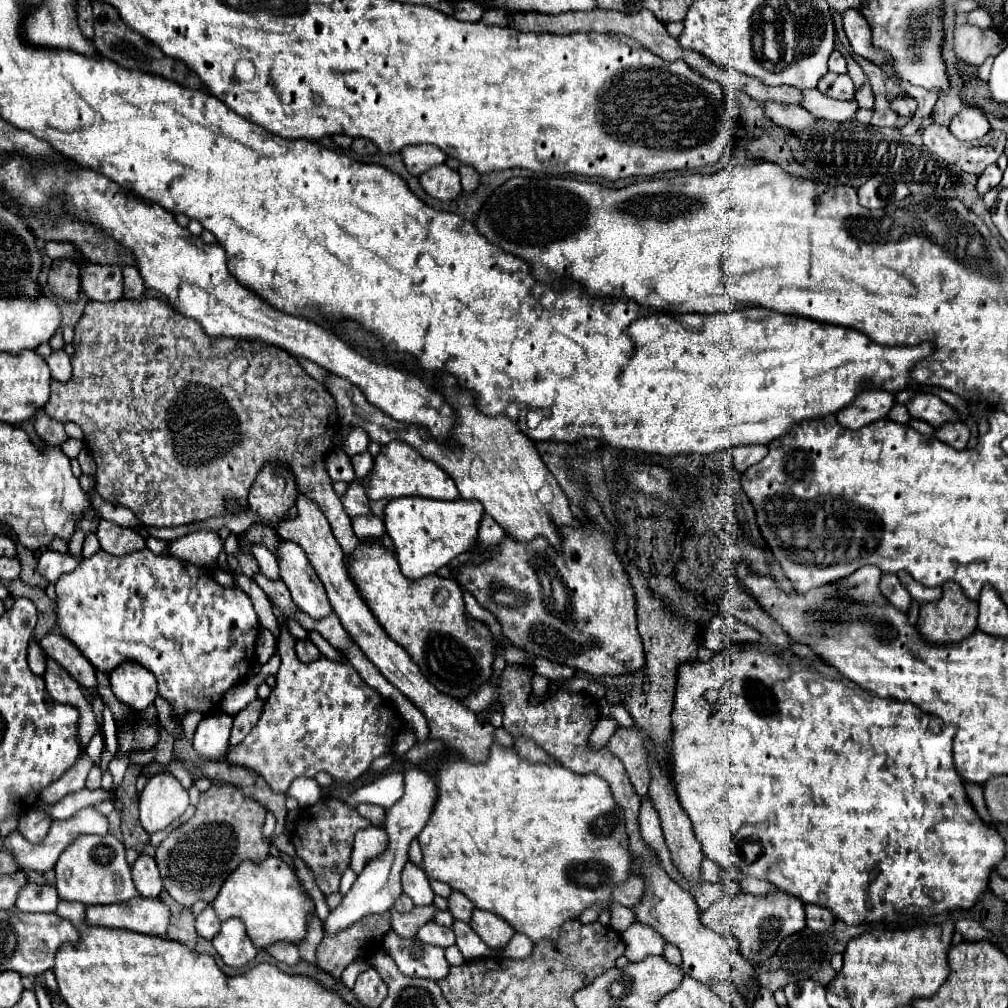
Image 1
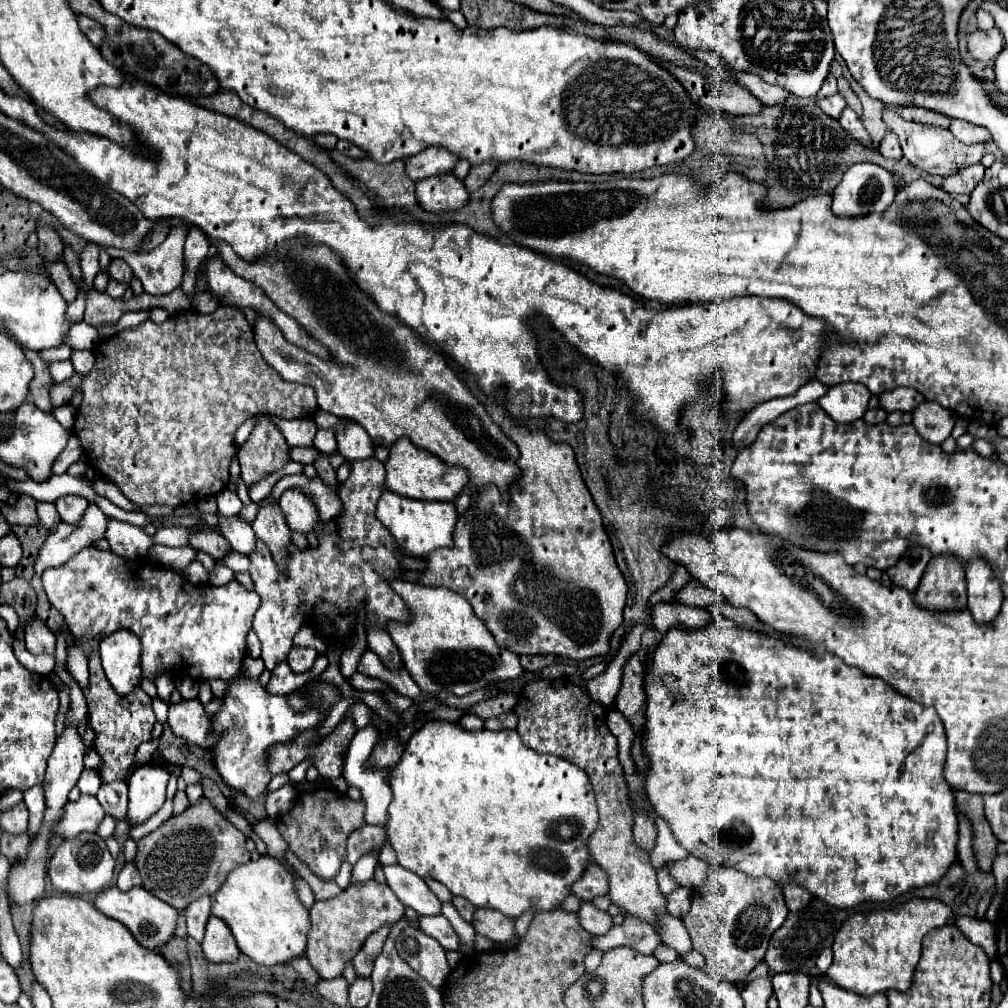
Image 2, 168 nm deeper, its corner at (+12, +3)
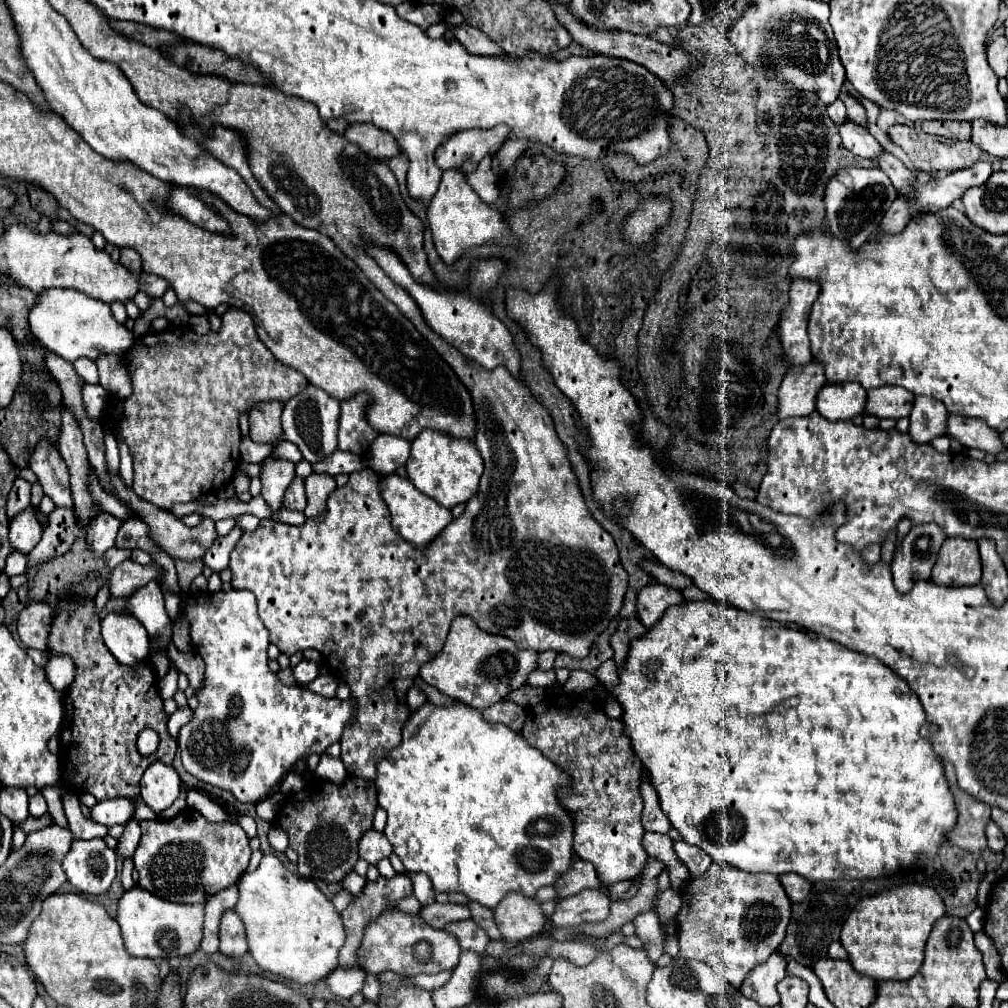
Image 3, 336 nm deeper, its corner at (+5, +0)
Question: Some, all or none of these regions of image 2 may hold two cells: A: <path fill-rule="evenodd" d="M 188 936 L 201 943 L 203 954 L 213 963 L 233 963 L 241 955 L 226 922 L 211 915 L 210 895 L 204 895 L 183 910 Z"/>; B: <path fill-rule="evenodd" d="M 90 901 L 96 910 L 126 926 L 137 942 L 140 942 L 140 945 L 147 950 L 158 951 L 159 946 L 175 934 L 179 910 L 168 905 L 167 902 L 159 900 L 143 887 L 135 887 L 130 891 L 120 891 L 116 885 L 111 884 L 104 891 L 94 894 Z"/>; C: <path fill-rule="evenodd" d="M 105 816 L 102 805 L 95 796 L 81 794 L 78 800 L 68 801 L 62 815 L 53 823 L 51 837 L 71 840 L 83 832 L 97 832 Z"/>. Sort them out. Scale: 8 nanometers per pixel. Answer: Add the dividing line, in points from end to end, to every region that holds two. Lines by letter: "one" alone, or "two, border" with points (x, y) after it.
A: two, border (211, 915), (206, 922), (201, 942)
B: one
C: one

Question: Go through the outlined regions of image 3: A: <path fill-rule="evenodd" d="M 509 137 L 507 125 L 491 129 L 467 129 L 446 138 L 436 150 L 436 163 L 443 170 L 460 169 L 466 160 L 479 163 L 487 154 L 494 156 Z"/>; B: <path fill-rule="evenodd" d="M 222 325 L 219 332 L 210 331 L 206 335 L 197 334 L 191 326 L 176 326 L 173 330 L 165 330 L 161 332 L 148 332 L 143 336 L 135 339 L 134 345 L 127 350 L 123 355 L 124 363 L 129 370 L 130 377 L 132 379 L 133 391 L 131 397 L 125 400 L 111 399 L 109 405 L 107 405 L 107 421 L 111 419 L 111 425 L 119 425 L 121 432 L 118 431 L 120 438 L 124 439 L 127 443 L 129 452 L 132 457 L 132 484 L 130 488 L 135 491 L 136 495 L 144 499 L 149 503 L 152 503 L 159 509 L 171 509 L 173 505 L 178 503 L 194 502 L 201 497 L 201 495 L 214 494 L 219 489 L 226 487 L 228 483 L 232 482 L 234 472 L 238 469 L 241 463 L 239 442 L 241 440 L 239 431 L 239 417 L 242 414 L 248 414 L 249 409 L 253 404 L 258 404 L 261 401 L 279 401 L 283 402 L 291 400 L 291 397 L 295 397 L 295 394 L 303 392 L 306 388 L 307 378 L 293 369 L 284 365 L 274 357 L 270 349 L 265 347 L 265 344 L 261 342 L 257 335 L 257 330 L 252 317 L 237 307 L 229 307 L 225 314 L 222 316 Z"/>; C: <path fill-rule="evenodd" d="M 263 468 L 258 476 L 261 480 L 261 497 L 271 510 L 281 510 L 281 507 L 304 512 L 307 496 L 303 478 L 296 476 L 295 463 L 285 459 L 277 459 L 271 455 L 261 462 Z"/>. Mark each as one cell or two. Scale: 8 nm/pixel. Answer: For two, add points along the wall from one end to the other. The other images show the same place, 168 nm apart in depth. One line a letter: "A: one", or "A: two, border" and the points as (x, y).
A: one
B: one
C: two, border (296, 476), (290, 481), (284, 491), (281, 502), (282, 506)

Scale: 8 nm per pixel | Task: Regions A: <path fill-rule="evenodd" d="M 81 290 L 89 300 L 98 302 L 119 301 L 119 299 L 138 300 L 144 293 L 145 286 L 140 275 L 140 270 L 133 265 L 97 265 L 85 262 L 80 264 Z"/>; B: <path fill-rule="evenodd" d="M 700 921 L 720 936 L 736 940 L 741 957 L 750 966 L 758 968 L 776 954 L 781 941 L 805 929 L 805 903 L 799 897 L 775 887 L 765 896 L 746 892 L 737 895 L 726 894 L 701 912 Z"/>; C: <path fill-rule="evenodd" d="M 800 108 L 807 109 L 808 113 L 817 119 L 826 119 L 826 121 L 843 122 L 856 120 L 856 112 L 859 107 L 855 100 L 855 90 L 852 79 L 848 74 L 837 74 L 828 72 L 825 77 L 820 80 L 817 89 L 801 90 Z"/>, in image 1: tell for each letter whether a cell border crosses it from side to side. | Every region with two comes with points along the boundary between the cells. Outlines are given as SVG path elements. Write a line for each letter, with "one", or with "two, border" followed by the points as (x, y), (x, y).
A: two, border (122, 267), (120, 273), (123, 280), (124, 297)
B: one
C: two, border (817, 90), (833, 99), (854, 100)

